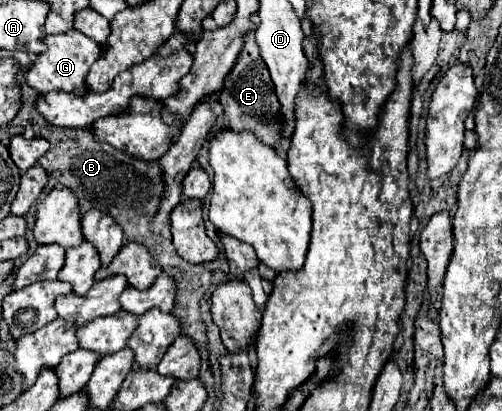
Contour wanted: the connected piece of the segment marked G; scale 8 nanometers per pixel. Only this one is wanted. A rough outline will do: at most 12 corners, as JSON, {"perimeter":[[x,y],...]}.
{"perimeter":[[76,29],[46,35],[24,75],[38,93],[86,95],[100,45]]}

